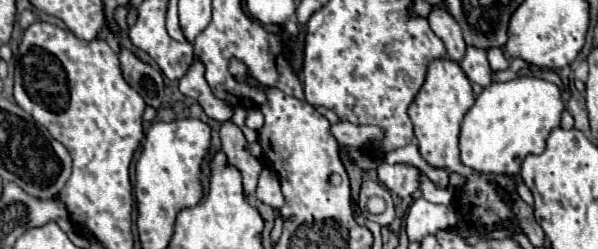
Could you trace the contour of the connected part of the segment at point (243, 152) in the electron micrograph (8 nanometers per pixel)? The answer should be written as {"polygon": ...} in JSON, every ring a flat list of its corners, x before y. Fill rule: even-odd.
{"polygon":[[223,121,219,133,221,133,223,151,227,153,229,163,235,165,243,173,245,195,253,195,255,185,257,185,257,177,259,177,259,173,263,169,261,163,251,155,251,151,247,149,249,143,247,143,243,131,233,121]]}

